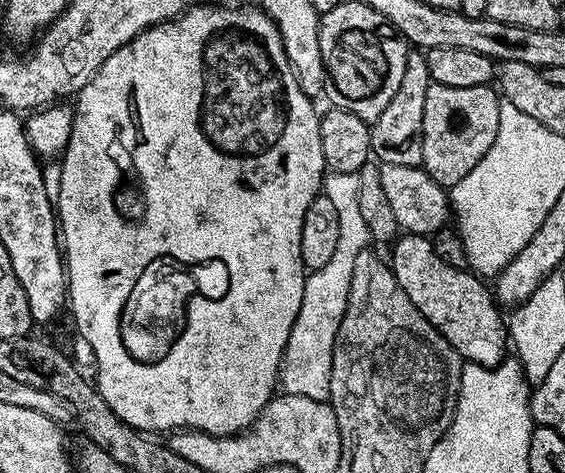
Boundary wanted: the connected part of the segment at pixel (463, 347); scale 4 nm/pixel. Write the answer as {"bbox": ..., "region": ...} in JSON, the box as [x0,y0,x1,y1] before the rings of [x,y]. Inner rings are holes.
{"bbox":[390,233,510,369],"region":[[[419,233],[397,236],[391,249],[390,264],[398,287],[406,291],[410,303],[426,315],[461,359],[491,369],[503,363],[507,354],[504,352],[510,349],[510,338],[505,314],[500,314],[502,309],[493,290],[489,286],[487,289],[484,286],[487,284],[468,269],[455,269],[450,263],[442,263],[427,236]]]}

